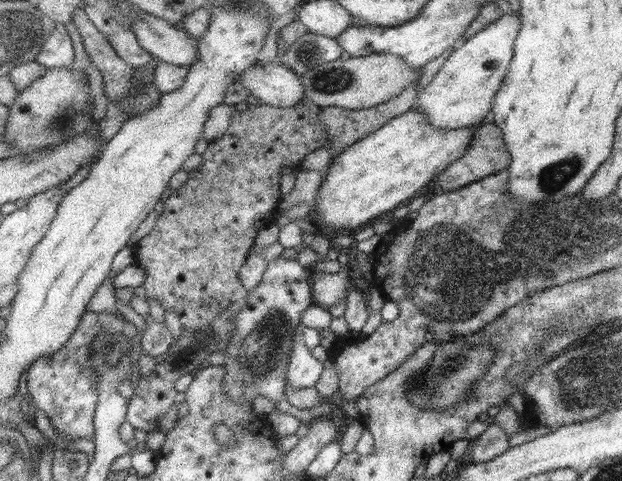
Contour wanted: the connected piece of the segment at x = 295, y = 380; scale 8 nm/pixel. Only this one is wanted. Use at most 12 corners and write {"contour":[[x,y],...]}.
{"contour":[[293,337],[285,382],[290,388],[314,387],[327,363],[310,355]]}

